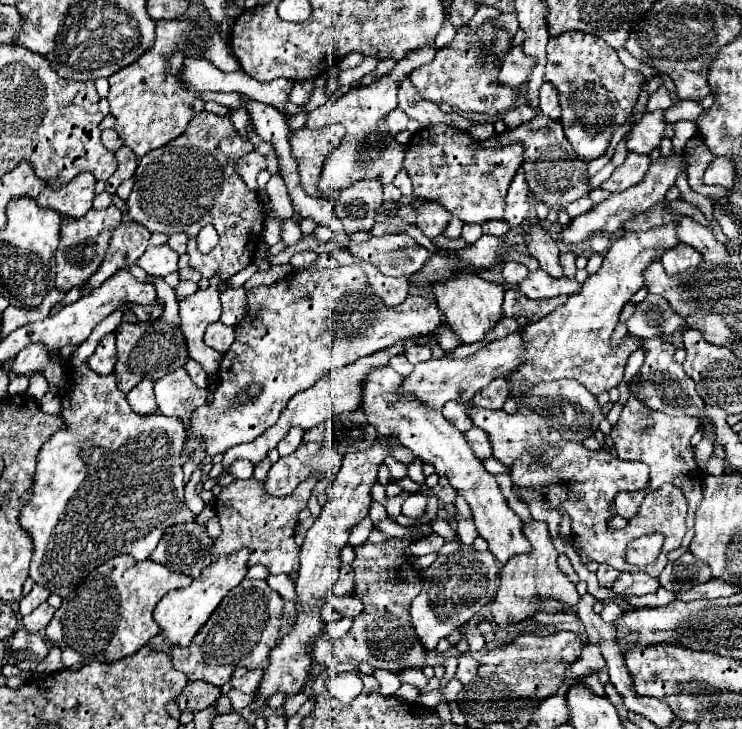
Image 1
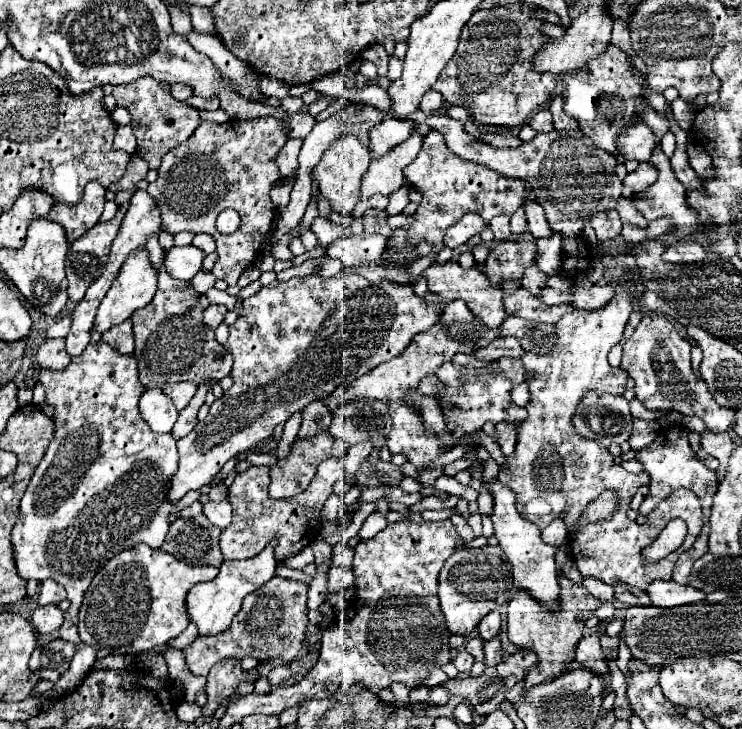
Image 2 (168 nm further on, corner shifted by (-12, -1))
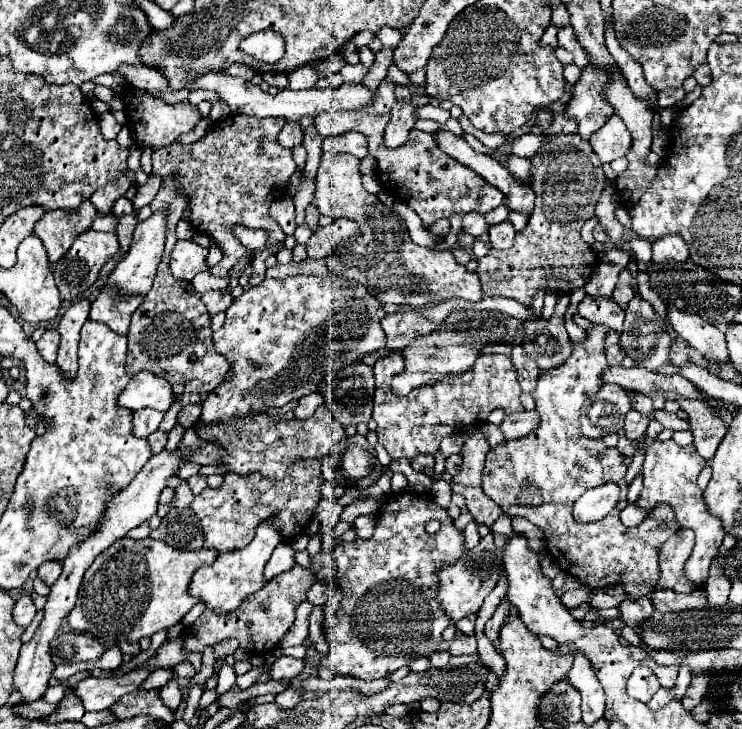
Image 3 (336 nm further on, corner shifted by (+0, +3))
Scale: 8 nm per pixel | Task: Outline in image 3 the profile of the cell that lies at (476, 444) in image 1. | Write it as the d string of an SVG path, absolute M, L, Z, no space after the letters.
M522 411L514 415L506 415L500 423L500 431L504 439L518 439L524 433L532 431L536 427L536 413L534 411Z

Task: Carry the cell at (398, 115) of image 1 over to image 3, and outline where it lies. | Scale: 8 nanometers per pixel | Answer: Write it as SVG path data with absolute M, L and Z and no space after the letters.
M348 131L336 137L324 139L322 151L332 151L332 153L352 153L358 159L364 159L368 155L368 137L356 131Z

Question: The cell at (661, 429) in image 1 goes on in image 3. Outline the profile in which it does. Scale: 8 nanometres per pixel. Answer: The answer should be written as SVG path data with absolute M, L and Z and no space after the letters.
M654 439L644 455L644 467L642 467L644 489L638 497L638 501L634 503L640 509L652 511L658 501L668 501L676 511L678 524L694 531L696 543L690 559L684 563L684 575L688 581L692 581L696 585L702 585L708 579L710 561L716 557L718 547L722 545L722 539L724 539L722 523L720 523L720 519L714 519L714 515L710 515L708 509L704 507L702 491L696 483L702 467L704 467L704 459L694 451L694 447L678 447L674 443L674 439L668 439L668 441Z

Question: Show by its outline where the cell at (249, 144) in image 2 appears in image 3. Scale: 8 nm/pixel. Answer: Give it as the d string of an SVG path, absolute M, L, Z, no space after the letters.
M230 115L212 127L206 135L194 143L172 143L172 147L162 147L152 155L152 175L160 179L174 177L178 189L186 195L188 223L198 233L204 233L216 241L222 249L224 259L210 267L214 277L226 277L230 267L238 257L254 257L258 251L248 251L232 233L230 227L240 223L244 227L266 227L268 243L284 243L284 231L270 217L268 207L284 189L288 177L296 171L292 161L292 151L278 145L278 133L284 127L280 117L248 117L248 115Z

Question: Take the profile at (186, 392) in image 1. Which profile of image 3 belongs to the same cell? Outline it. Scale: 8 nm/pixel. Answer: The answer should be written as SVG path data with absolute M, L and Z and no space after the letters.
M140 371L140 375L134 375L128 383L128 387L122 391L118 403L122 407L128 407L130 411L138 411L142 407L152 407L162 413L168 411L172 403L172 387L166 379L160 379L148 371Z

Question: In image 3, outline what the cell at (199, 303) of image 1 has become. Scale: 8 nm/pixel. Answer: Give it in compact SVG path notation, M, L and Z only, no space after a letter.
M206 291L202 295L202 301L210 315L216 315L218 311L226 311L232 305L230 293L222 293L222 291Z

